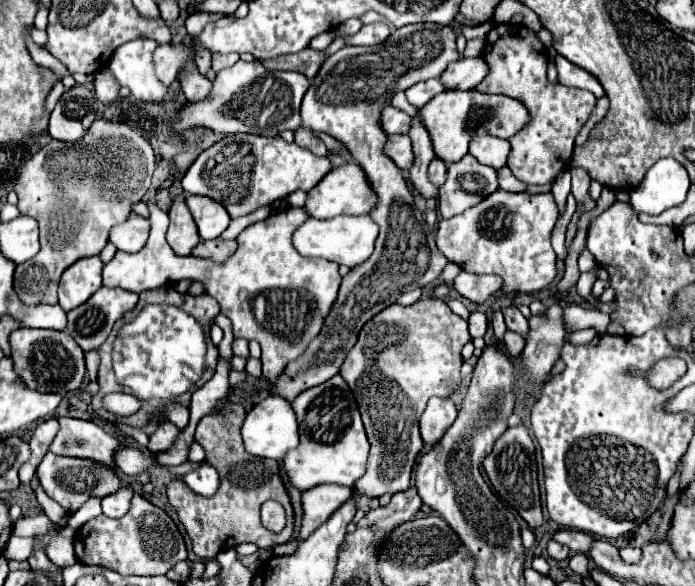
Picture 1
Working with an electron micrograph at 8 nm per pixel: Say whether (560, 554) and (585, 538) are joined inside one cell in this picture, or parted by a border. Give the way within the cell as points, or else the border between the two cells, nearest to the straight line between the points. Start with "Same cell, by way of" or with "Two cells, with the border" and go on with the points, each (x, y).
Two cells, with the border (553, 538), (556, 542), (562, 543), (564, 546), (569, 547), (569, 549), (572, 551), (572, 554)

